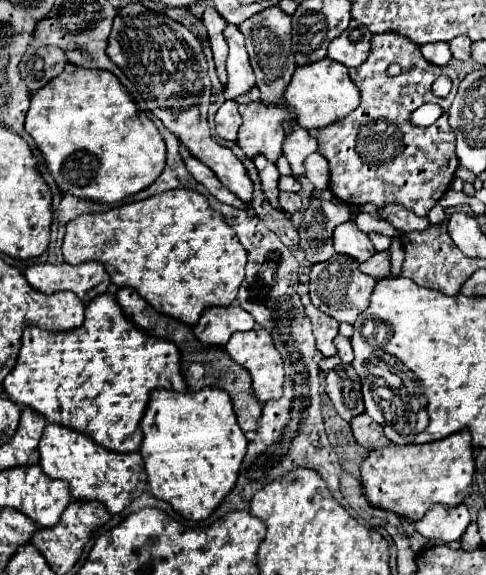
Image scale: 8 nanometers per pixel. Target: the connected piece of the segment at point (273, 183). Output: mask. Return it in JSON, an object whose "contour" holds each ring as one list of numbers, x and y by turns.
{"contour":[[254,158,254,166,258,168,258,176,260,176,260,184,262,184,262,192,264,192,264,200,270,202,272,208,282,210,278,206,278,168,272,162,266,162,266,158]]}

